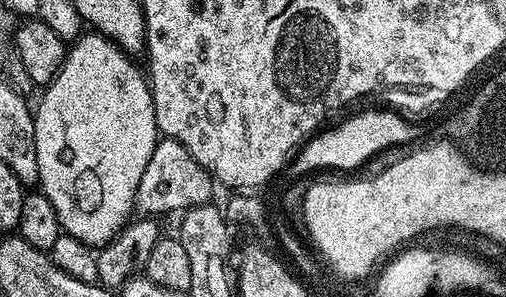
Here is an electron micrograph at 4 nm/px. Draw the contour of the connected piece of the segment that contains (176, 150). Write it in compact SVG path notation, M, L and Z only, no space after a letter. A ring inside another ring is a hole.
M159 139L152 150L152 158L148 158L148 166L144 166L144 174L140 177L140 186L136 186L135 209L150 218L162 218L165 212L181 214L197 204L211 203L216 182L175 140Z

